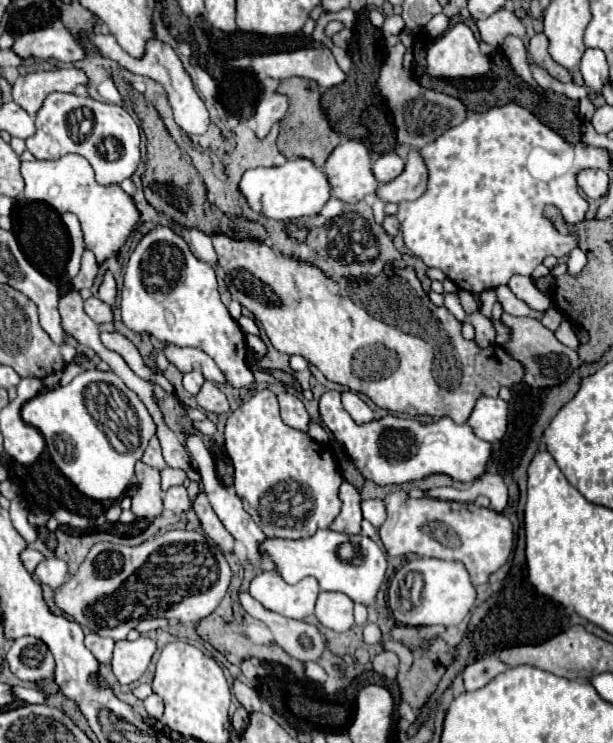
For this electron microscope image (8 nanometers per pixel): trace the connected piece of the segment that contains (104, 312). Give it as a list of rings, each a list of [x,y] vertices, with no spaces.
[[[90,296],[84,302],[84,310],[86,314],[96,322],[96,324],[104,324],[104,322],[112,322],[112,308],[108,304],[104,304],[100,298]]]

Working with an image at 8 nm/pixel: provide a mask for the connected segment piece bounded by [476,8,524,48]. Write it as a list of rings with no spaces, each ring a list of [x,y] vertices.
[[[496,10],[492,16],[488,16],[486,20],[480,20],[476,22],[478,30],[480,30],[480,36],[484,42],[492,44],[494,48],[498,48],[502,44],[502,40],[508,36],[508,34],[514,34],[518,38],[524,36],[524,26],[522,22],[516,18],[514,12],[510,10]]]

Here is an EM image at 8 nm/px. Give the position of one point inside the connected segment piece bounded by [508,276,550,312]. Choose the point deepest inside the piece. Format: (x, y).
(522, 286)

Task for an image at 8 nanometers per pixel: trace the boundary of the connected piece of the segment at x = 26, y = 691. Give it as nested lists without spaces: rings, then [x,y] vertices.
[[[14,686],[14,694],[16,694],[16,698],[24,700],[26,704],[42,704],[44,702],[44,694],[40,690],[34,690],[34,688]]]

